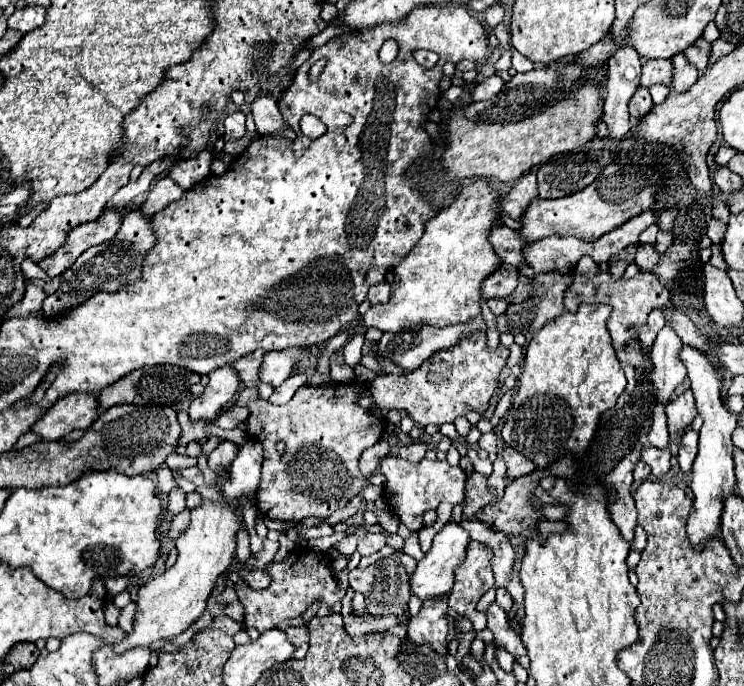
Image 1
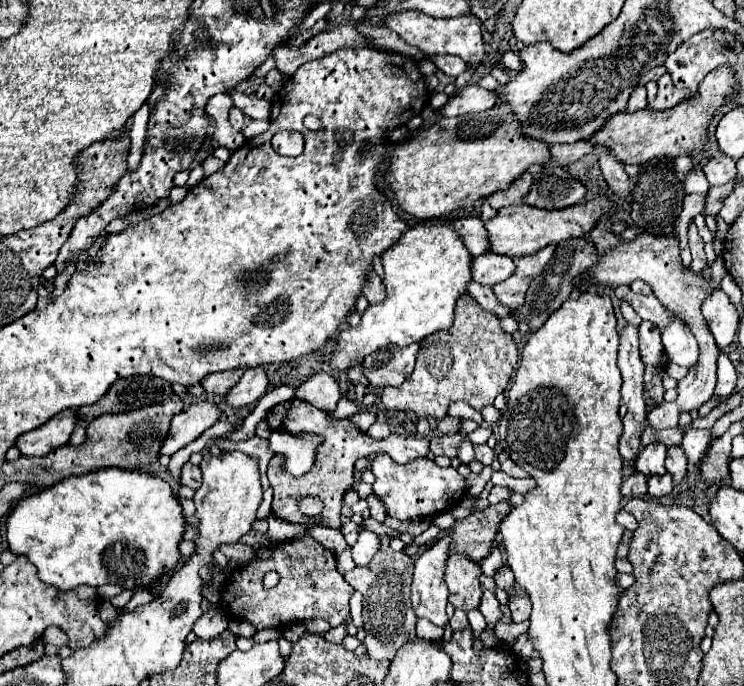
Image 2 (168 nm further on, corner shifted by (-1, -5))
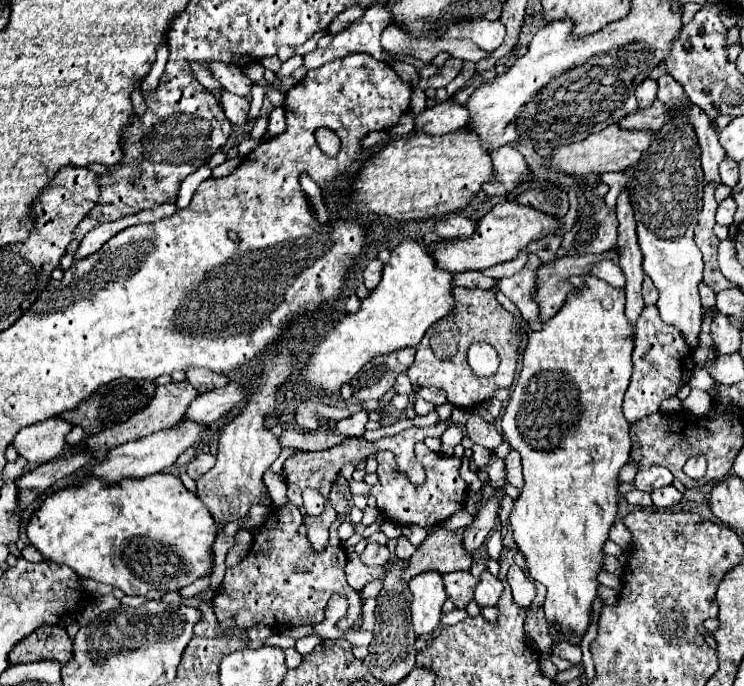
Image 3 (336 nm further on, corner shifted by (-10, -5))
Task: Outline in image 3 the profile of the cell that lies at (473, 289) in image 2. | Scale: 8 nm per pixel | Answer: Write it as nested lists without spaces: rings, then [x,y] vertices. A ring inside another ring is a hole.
[[[468,270],[468,272],[460,272],[456,274],[456,286],[464,286],[464,288],[494,288],[496,280],[486,278],[482,272],[478,270]]]

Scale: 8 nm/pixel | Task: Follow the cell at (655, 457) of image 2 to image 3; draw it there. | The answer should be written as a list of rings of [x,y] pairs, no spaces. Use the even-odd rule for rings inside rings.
[[[650,466],[648,470],[640,470],[634,478],[634,486],[638,490],[644,490],[644,492],[652,492],[656,488],[662,488],[662,486],[668,486],[672,484],[674,476],[672,472],[664,470],[662,466]]]

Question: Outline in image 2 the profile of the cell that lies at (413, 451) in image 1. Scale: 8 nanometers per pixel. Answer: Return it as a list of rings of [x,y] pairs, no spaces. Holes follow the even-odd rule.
[[[455,432],[455,434],[445,434],[445,436],[435,436],[431,438],[431,452],[437,454],[445,454],[449,458],[457,456],[457,444],[465,438],[463,432]]]

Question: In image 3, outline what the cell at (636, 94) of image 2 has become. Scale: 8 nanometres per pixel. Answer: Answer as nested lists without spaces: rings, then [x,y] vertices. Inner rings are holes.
[[[646,78],[638,88],[636,88],[636,100],[640,104],[640,108],[648,108],[654,100],[656,100],[656,90],[658,84],[652,78]]]

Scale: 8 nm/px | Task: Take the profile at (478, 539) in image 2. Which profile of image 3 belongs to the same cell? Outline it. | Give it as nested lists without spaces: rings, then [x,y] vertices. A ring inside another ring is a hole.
[[[438,528],[434,534],[426,536],[426,540],[418,546],[416,554],[410,558],[410,568],[402,574],[402,578],[410,580],[426,570],[438,570],[440,574],[470,570],[474,558],[464,548],[464,532],[464,528],[456,532]]]

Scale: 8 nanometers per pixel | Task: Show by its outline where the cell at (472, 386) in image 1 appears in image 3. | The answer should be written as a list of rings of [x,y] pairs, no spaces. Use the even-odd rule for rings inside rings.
[[[454,286],[456,308],[454,314],[442,318],[438,324],[428,328],[422,342],[416,346],[416,360],[408,368],[406,376],[414,388],[434,386],[448,394],[448,402],[460,408],[478,406],[488,398],[496,396],[496,390],[510,388],[516,376],[518,364],[518,346],[522,340],[522,330],[516,326],[514,316],[496,300],[492,290],[470,290]],[[472,342],[488,342],[496,348],[500,356],[500,368],[494,376],[476,376],[466,360],[468,348]]]

